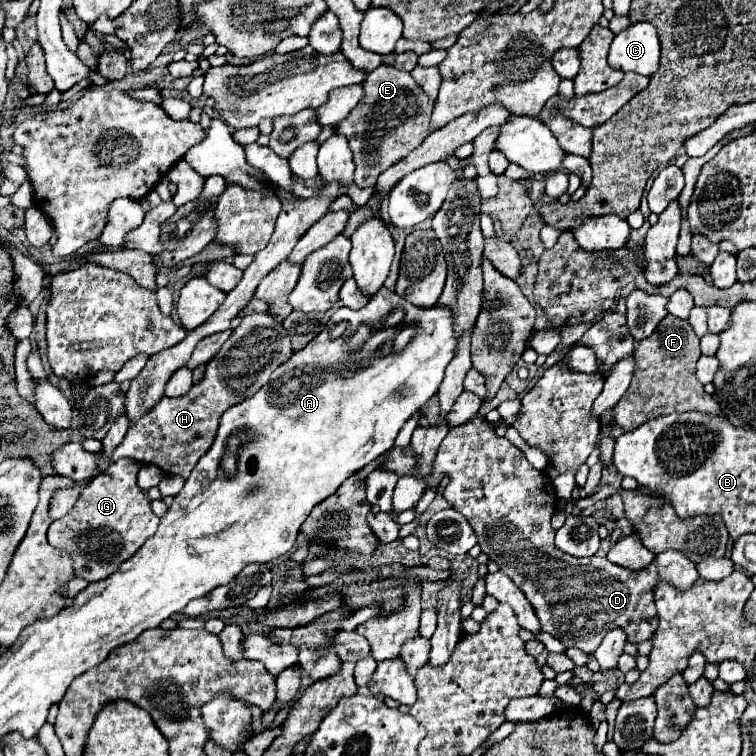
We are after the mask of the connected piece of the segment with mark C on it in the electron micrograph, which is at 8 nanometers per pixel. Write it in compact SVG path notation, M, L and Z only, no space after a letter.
M636 22L616 34L608 64L614 70L636 72L642 76L652 76L658 70L660 42L656 28L650 22Z

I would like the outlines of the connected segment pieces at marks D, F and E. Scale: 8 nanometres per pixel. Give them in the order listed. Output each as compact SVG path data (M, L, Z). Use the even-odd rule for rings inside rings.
M474 416L466 424L450 428L450 432L446 434L446 438L438 448L434 468L426 484L438 486L442 478L448 478L448 484L444 486L444 498L452 504L452 508L456 508L460 514L466 516L468 524L474 528L478 536L478 546L482 548L482 552L490 560L494 560L500 566L500 570L526 594L528 602L532 604L540 620L542 630L558 638L566 648L578 648L588 654L594 650L594 658L598 660L602 670L616 668L618 656L622 654L622 648L626 644L626 634L628 642L642 642L650 638L652 630L656 630L656 608L652 598L652 590L656 584L668 582L674 588L692 588L692 584L698 580L696 564L676 550L658 554L652 560L652 564L648 564L644 570L624 570L622 566L612 564L608 558L600 556L576 558L558 550L554 546L556 530L550 526L550 518L556 512L558 500L552 486L552 478L538 472L526 460L524 452L512 446L506 438L498 438L494 434L494 428L488 426L484 418Z
M668 314L648 338L640 340L634 350L636 368L632 374L630 388L612 410L612 424L628 432L644 424L646 420L672 414L672 412L700 410L700 412L710 412L710 414L722 414L718 410L720 408L718 402L706 396L704 386L694 376L696 358L700 358L698 344L700 340L696 338L690 324L686 320L674 318L672 314Z
M378 66L374 72L370 72L364 80L364 92L366 92L366 96L348 114L348 118L344 118L344 122L336 124L338 134L342 132L350 140L350 148L354 152L354 164L356 164L354 184L360 188L374 186L376 178L388 166L396 164L400 158L406 158L430 134L428 122L430 122L430 114L432 114L432 106L434 106L434 100L428 100L428 96L416 86L410 72L396 70L394 66Z

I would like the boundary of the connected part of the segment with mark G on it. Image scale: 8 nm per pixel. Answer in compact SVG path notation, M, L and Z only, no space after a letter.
M122 458L114 462L104 474L90 480L76 506L48 528L48 542L64 550L74 564L74 576L96 582L116 572L134 552L156 532L158 516L150 510L148 496L138 488L138 462Z

